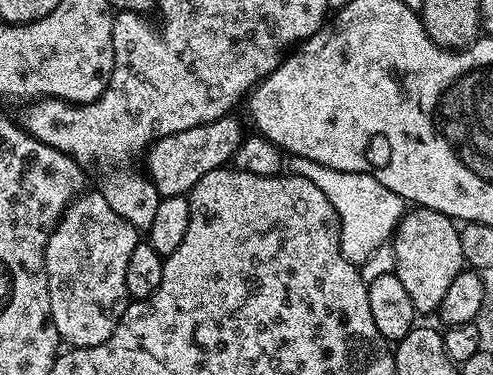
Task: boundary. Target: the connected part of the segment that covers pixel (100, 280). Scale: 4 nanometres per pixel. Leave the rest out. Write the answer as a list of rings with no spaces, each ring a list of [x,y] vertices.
[[[86,191],[66,208],[65,215],[47,242],[45,269],[51,298],[51,318],[58,337],[64,343],[66,340],[69,348],[99,346],[99,342],[107,342],[107,338],[115,334],[115,326],[119,326],[119,318],[123,318],[125,308],[131,302],[127,290],[127,258],[131,258],[131,250],[135,250],[138,243],[137,229],[131,226],[131,222],[115,214],[111,206],[107,206],[107,198],[100,191]]]

